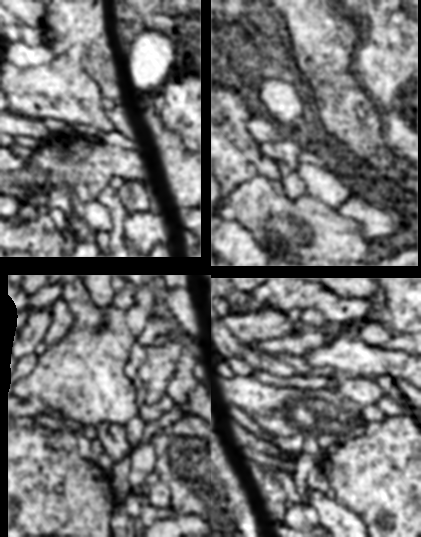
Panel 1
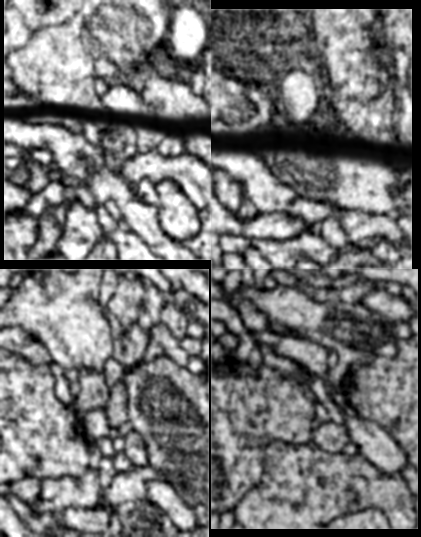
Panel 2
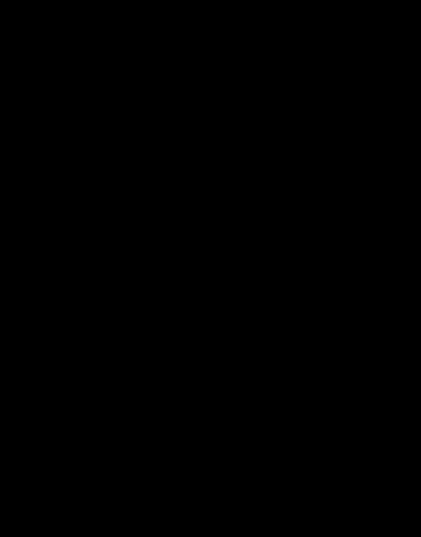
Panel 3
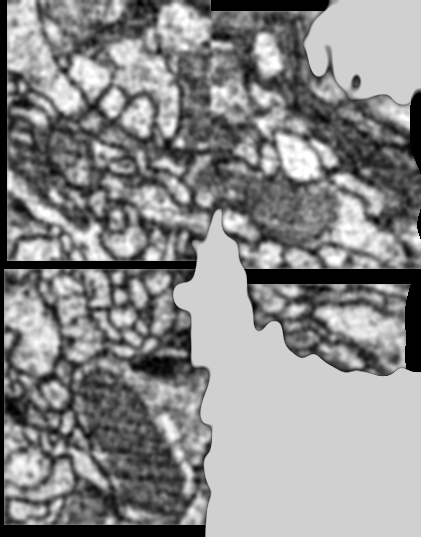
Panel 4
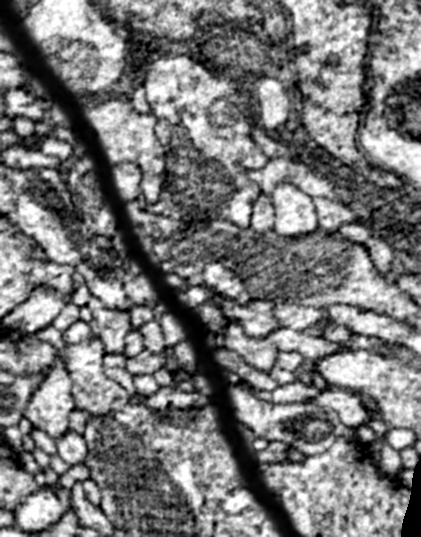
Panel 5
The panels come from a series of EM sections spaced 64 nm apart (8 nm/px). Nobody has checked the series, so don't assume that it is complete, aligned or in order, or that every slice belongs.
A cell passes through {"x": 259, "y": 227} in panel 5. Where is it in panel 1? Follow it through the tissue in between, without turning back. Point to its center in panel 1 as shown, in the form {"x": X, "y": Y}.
{"x": 294, "y": 186}

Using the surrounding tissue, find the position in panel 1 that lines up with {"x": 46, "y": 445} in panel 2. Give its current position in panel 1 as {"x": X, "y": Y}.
{"x": 69, "y": 503}

